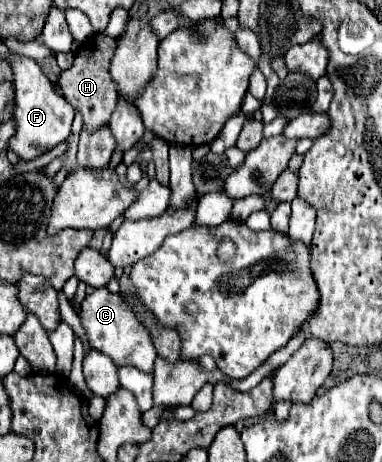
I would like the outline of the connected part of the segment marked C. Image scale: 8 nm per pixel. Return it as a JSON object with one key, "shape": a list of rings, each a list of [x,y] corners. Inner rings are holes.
{"shape":[[[96,288],[94,294],[84,298],[80,318],[92,348],[110,356],[118,368],[124,364],[130,364],[144,372],[154,370],[156,348],[152,346],[150,332],[136,320],[130,306],[120,298],[120,294],[112,294],[108,288]]]}

